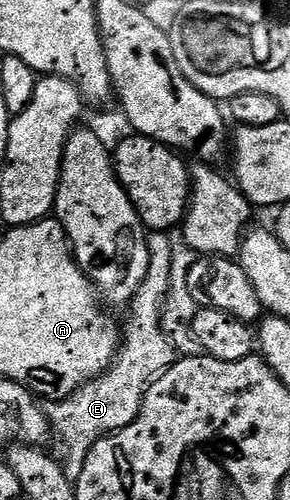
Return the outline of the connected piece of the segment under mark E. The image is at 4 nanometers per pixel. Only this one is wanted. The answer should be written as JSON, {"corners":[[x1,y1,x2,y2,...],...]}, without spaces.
{"corners":[[148,233,147,247,149,248,149,268,145,268,145,280,141,280,137,292,131,297,129,303,131,315,127,318,127,326,125,322,119,353,112,360,111,366,91,382,79,386,77,392,73,392,68,398,52,401,49,406,51,429,54,437,56,439,59,437,59,442,63,445,61,461,65,476,70,482,78,482,85,460,89,456,93,444,97,444,99,438,106,438,107,435,113,434,117,430,124,430,126,426,133,424,133,420,137,420,149,387,177,361,176,343,168,337,162,328,162,310,167,293,170,291,170,276,172,275,173,244,170,233]]}

